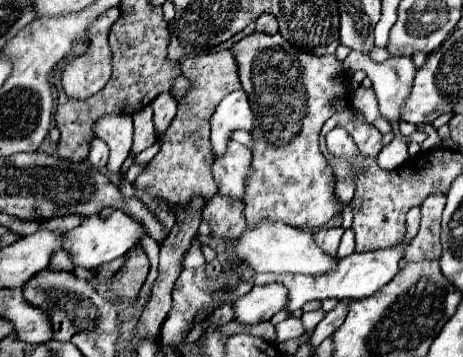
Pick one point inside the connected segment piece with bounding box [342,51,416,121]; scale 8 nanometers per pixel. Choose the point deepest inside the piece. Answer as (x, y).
(392, 79)

